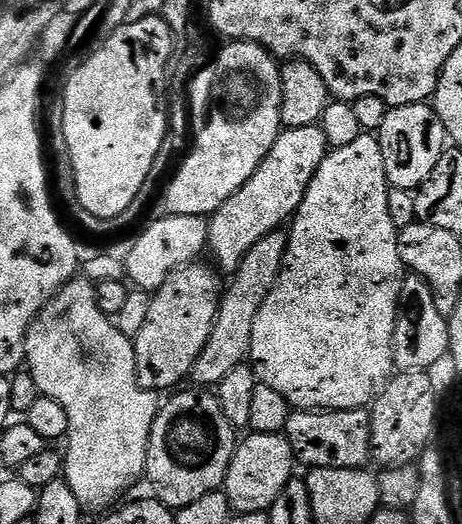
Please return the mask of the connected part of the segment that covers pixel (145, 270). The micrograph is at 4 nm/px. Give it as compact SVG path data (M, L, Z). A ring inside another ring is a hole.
M162 215L134 241L130 254L125 254L126 276L131 286L153 291L166 282L177 269L197 262L208 245L210 226L206 217L196 215Z

